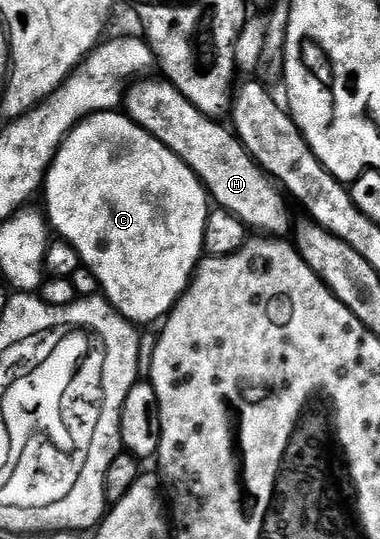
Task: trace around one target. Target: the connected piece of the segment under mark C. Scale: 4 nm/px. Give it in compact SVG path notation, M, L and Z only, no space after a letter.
M104 110L102 114L90 114L88 118L84 118L79 125L72 128L70 134L60 144L55 158L47 170L46 190L47 210L45 209L45 217L50 229L54 233L56 230L59 233L56 235L62 241L73 244L73 248L77 248L80 263L88 266L93 272L93 276L97 276L102 297L111 303L114 310L136 324L155 321L158 323L166 318L175 307L175 301L191 285L195 268L205 254L203 241L205 240L205 224L209 213L209 195L207 189L203 187L202 180L189 168L189 164L185 164L172 150L165 148L165 144L161 144L161 140L157 140L152 134L145 132L145 128L141 128L132 118L128 118L126 113Z

